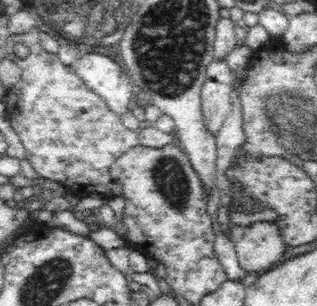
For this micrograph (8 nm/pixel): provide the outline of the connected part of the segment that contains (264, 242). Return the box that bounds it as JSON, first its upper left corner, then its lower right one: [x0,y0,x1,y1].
[234,222,287,277]

